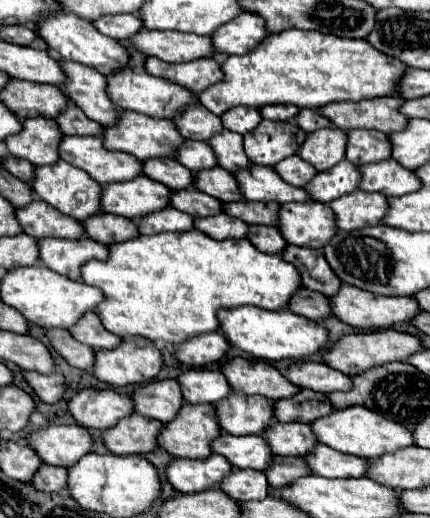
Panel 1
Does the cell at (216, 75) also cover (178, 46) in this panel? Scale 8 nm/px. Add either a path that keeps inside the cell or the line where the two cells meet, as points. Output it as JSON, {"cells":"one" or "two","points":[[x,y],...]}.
{"cells":"two","points":[[148,57],[155,56],[156,58],[162,59],[164,62],[171,63],[191,62],[192,60],[198,60],[198,58],[215,57]]}

